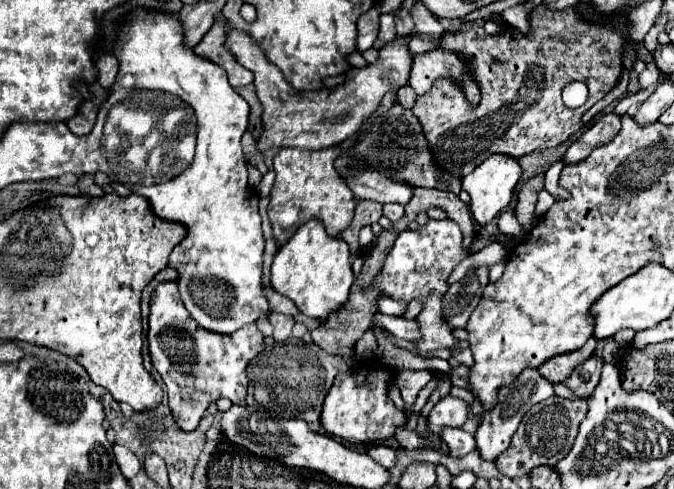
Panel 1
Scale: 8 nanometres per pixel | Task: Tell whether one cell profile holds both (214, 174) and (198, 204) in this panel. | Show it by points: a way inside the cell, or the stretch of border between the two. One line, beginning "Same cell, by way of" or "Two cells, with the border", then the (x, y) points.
Same cell, by way of (204, 189)

